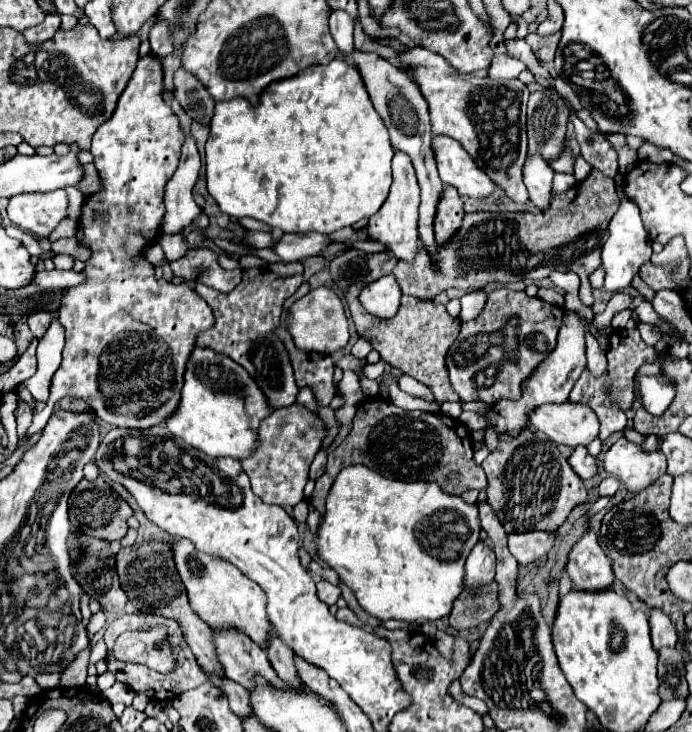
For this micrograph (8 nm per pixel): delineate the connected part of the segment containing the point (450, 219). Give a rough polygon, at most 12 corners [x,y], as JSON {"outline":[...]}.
{"outline":[[445,186],[435,216],[437,244],[461,228],[465,210],[453,186]]}

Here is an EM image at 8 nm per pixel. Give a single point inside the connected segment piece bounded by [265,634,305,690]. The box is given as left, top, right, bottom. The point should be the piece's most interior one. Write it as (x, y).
(281, 658)

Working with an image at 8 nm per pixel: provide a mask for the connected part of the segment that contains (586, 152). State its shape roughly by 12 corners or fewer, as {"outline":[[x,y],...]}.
{"outline":[[575,112],[581,156],[609,178],[619,172],[617,150],[589,130]]}

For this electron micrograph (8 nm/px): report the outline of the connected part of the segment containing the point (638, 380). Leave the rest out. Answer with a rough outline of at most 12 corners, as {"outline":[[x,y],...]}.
{"outline":[[663,372],[635,376],[635,400],[659,418],[675,398],[675,386]]}

